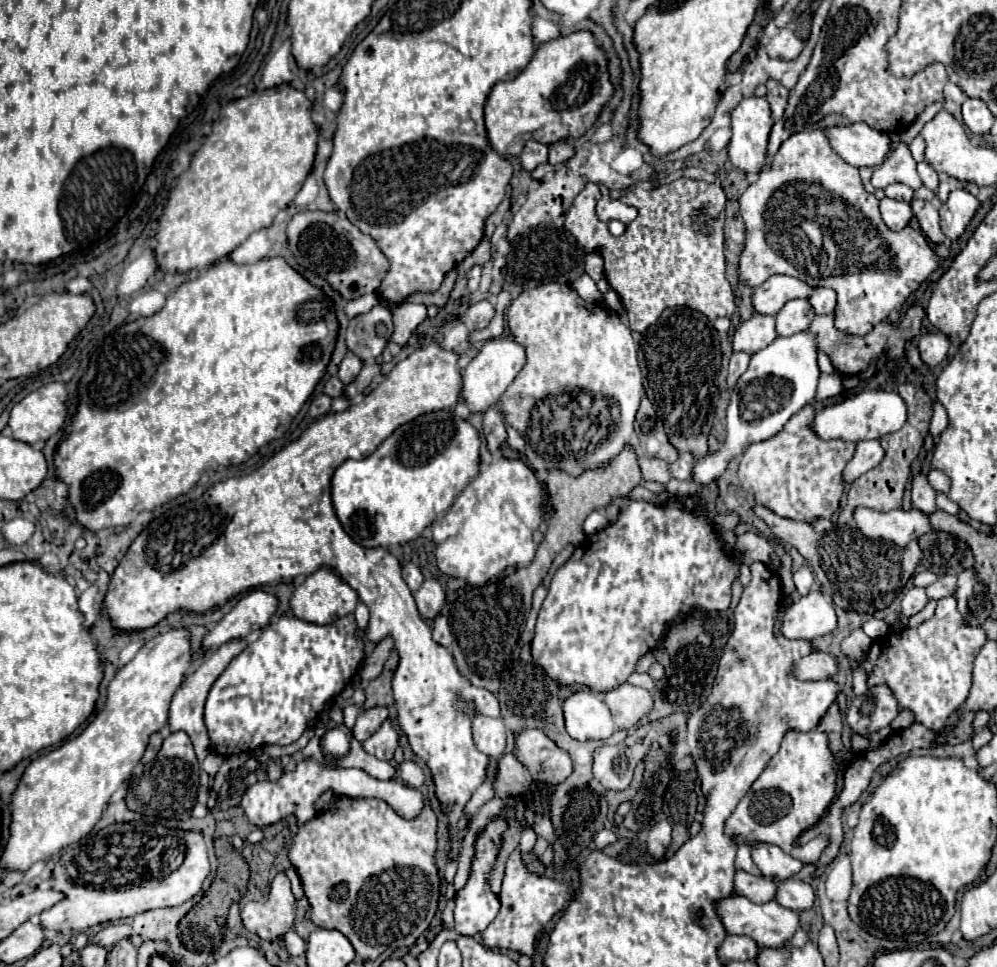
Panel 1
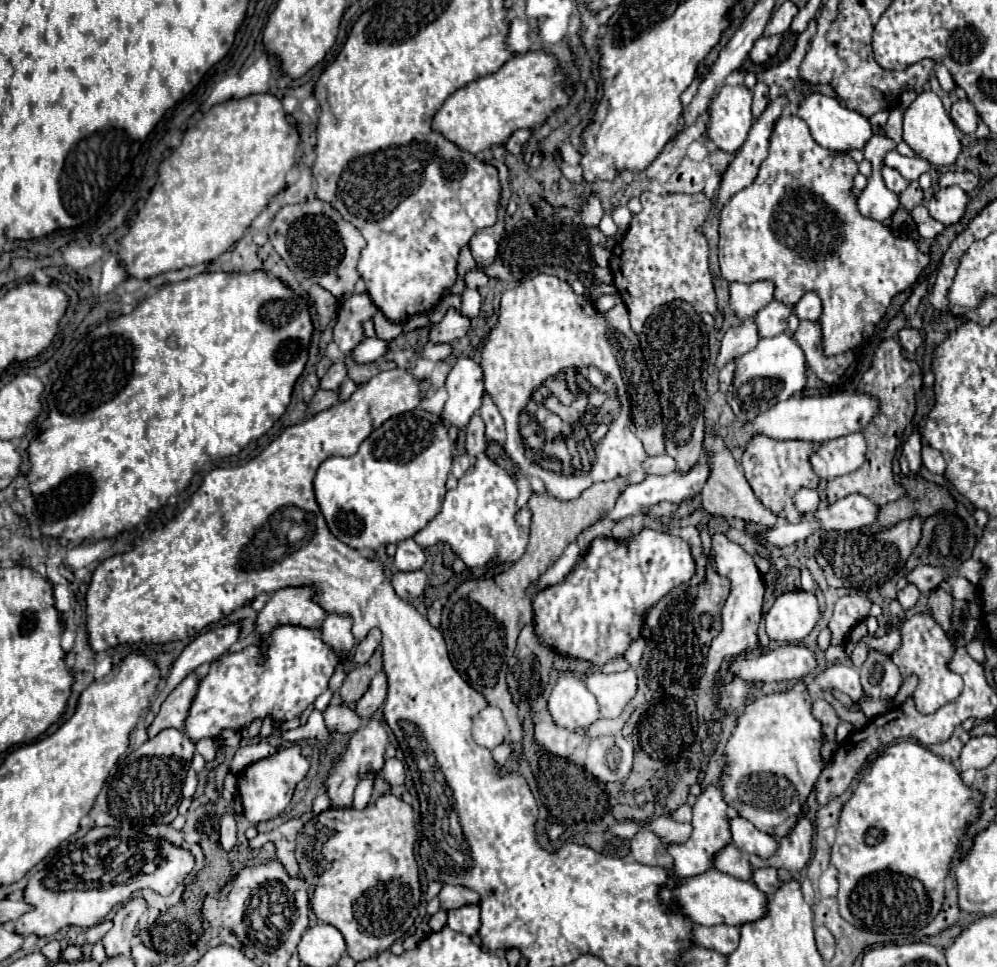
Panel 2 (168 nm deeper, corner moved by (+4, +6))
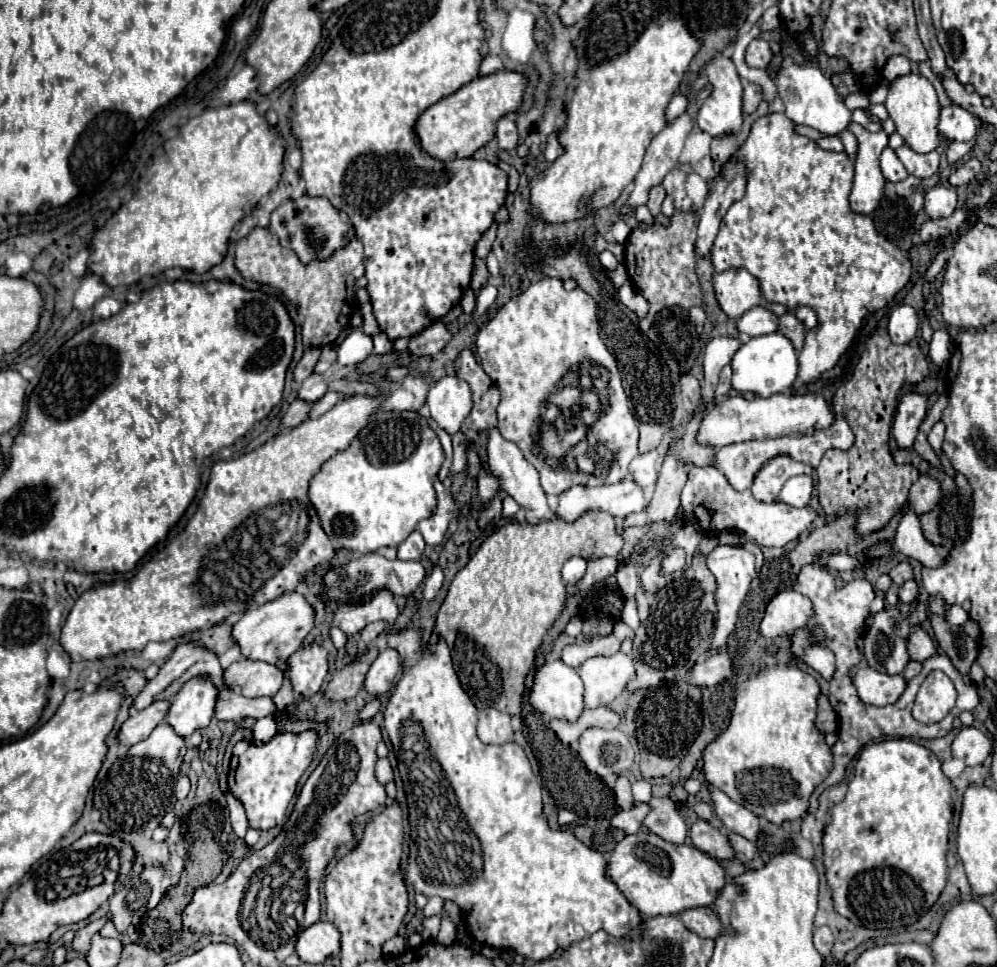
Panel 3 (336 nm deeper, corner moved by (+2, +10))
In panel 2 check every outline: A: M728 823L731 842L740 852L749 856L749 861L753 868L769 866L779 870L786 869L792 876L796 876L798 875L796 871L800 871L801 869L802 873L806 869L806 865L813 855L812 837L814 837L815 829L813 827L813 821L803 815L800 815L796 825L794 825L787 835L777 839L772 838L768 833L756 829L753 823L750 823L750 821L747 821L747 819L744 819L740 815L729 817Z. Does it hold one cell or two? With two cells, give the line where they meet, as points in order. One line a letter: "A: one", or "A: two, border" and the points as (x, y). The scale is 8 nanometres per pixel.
A: two, border (776, 839), (777, 847), (771, 855), (767, 857), (761, 857), (754, 853), (748, 855)

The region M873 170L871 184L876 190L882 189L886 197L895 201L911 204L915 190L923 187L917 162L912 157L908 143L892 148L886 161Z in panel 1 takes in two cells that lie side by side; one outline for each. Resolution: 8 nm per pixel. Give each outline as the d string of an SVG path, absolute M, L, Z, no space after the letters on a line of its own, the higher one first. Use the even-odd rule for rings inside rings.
M901 143L898 148L892 148L886 161L873 170L871 184L876 190L884 190L894 183L903 183L912 190L923 187L917 171L917 162L912 157L908 143Z
M894 183L889 185L886 189L883 190L886 197L890 199L895 199L895 201L902 201L908 204L911 204L915 190L912 190L910 187L903 185L903 183Z

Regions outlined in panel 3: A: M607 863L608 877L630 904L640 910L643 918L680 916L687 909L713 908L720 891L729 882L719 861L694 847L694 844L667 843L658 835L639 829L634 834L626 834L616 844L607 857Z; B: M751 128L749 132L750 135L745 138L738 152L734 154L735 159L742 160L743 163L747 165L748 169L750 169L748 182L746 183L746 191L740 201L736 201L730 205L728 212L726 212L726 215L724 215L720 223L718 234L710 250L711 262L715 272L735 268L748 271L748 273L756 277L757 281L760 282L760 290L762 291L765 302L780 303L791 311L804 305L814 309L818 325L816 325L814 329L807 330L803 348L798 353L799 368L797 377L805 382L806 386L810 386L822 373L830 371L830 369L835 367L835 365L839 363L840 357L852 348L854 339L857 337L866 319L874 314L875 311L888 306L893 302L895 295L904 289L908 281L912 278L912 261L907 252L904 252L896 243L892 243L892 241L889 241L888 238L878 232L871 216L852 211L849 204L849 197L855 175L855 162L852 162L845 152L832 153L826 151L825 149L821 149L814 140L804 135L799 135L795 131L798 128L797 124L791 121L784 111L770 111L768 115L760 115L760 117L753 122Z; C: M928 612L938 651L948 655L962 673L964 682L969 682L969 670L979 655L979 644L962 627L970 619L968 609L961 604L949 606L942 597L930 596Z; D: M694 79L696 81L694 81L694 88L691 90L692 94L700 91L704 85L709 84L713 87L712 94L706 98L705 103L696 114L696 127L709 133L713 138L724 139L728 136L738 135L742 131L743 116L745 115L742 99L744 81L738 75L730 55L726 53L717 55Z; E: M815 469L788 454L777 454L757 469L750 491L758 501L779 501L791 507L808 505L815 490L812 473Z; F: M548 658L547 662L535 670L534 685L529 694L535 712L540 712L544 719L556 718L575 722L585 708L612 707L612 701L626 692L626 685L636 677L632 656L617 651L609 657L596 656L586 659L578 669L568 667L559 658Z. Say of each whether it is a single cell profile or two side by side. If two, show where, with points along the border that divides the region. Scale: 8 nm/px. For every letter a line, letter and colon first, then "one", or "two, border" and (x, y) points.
A: one
B: one
C: two, border (949, 606), (945, 611), (945, 618), (951, 624), (962, 625)
D: one
E: two, border (810, 476), (808, 474), (792, 476), (779, 490), (779, 500)
F: two, border (577, 669), (577, 674), (584, 687), (583, 700), (585, 707)

